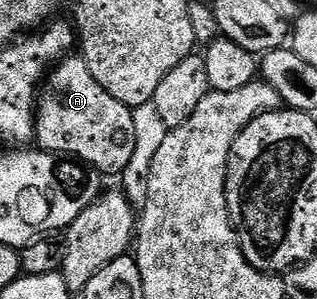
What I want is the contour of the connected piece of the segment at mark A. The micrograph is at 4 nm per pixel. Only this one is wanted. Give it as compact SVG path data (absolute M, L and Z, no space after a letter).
M66 57L43 80L37 101L35 143L42 151L72 157L102 176L120 176L135 153L135 121L127 105L115 101L91 77L84 57Z

